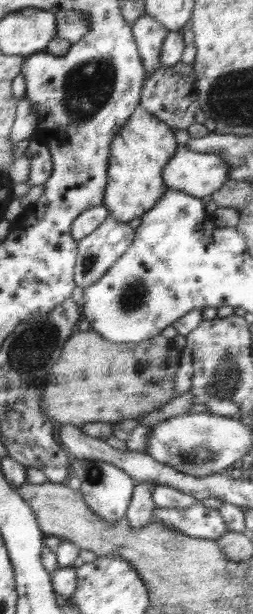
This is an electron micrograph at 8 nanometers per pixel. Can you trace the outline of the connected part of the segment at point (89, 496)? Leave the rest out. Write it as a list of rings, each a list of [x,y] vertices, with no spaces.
[[[98,459],[70,460],[69,479],[82,492],[84,502],[103,520],[116,523],[126,517],[133,490],[137,482],[127,472],[115,467],[112,463]]]

